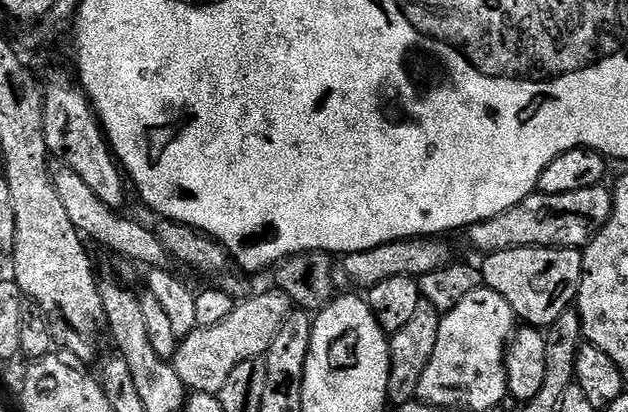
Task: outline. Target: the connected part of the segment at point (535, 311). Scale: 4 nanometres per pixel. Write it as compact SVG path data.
M525 246L496 252L481 259L482 280L485 289L500 292L512 304L515 319L545 328L575 305L582 283L582 255L581 249L569 246Z

